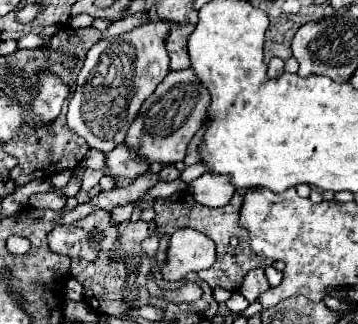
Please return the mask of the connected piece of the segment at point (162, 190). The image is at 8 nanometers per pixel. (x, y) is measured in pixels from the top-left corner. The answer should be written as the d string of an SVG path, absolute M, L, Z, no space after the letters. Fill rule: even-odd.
M180 178L172 182L159 182L152 187L142 198L142 201L156 199L157 197L168 198L175 192L183 191L188 188L188 184L184 183Z

